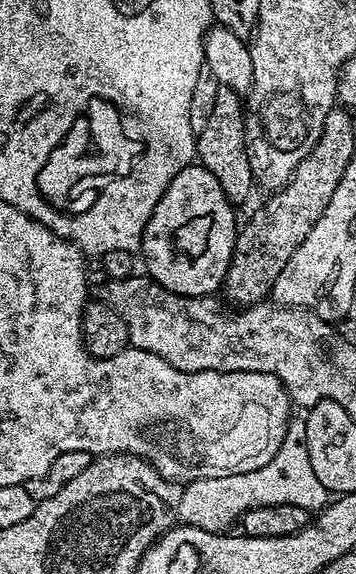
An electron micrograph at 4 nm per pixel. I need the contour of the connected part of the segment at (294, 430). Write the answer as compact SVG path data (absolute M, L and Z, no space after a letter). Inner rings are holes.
M294 417L290 420L287 429L286 439L283 442L276 457L264 465L263 468L256 469L252 473L236 473L228 477L212 477L211 479L191 478L190 484L185 484L182 490L182 500L178 510L178 518L185 526L199 527L205 531L217 531L219 533L227 530L226 523L237 524L239 520L253 507L271 507L272 505L300 505L300 509L311 513L317 513L331 502L331 492L320 485L316 472L312 470L312 461L308 461L308 449L306 448L306 436L304 434L304 423L301 418Z

